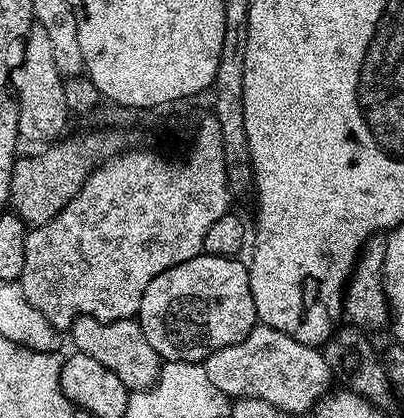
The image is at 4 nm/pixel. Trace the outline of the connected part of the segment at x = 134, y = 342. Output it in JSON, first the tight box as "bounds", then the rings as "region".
{"bounds":[72,315,163,392],"region":[[[80,315],[73,322],[72,335],[73,343],[77,346],[74,348],[80,354],[95,357],[99,365],[107,365],[107,369],[111,369],[111,373],[115,373],[115,377],[119,377],[119,381],[123,381],[123,385],[128,387],[130,392],[152,387],[161,375],[163,361],[155,353],[155,349],[151,349],[147,337],[143,337],[143,329],[136,318],[101,323],[90,315]]]}

